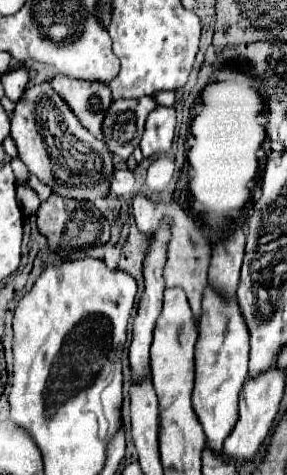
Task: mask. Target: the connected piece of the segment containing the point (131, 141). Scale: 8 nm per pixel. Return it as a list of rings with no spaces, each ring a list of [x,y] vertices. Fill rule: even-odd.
[[[151,96],[133,100],[113,100],[103,118],[103,142],[109,150],[127,160],[141,142],[147,114],[157,106]]]

